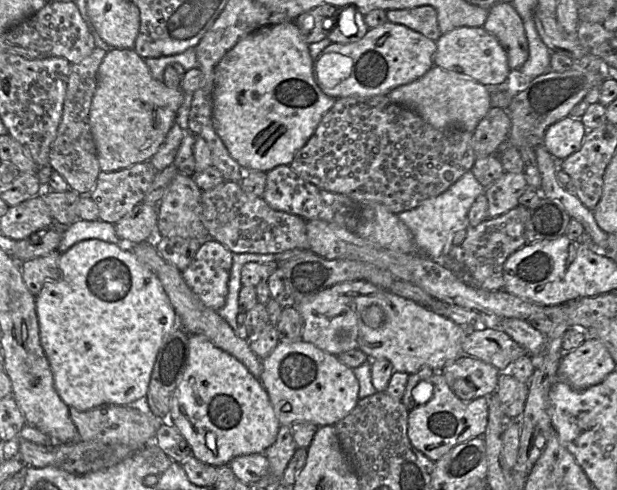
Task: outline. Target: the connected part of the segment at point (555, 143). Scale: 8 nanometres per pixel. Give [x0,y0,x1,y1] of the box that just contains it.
[543,116,586,161]

